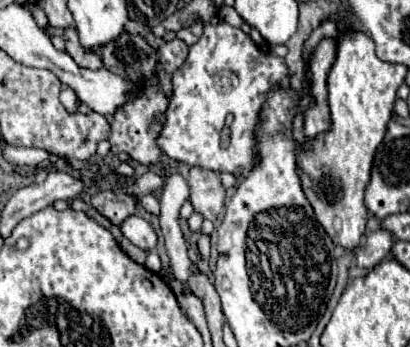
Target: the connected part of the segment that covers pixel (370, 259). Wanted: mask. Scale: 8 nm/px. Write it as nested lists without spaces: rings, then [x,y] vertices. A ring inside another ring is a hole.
[[[375,231],[365,237],[365,245],[355,251],[357,267],[375,267],[381,263],[383,257],[389,255],[389,249],[393,245],[393,237],[389,231]]]

